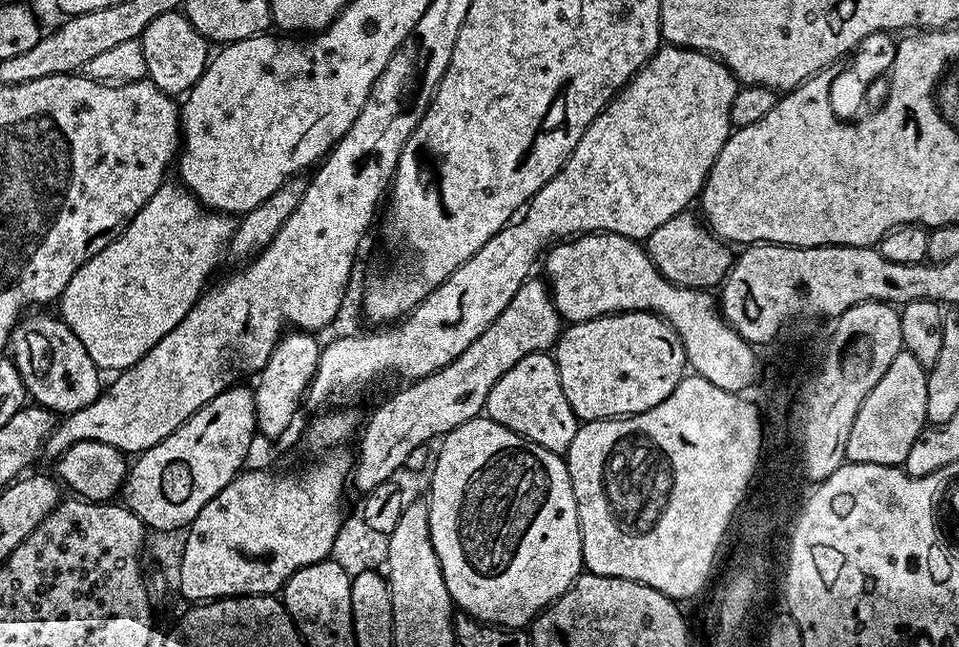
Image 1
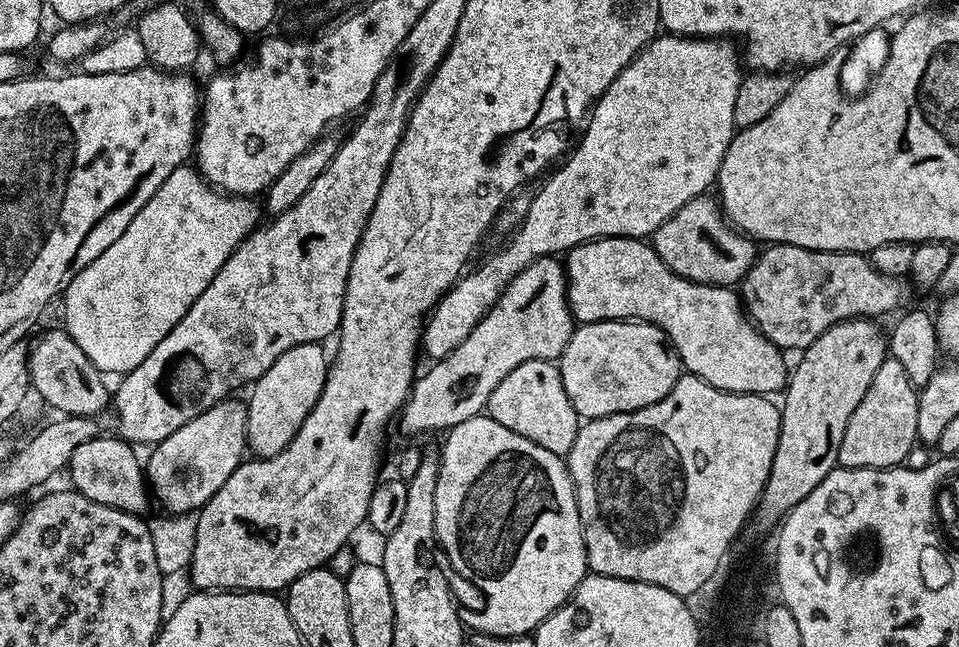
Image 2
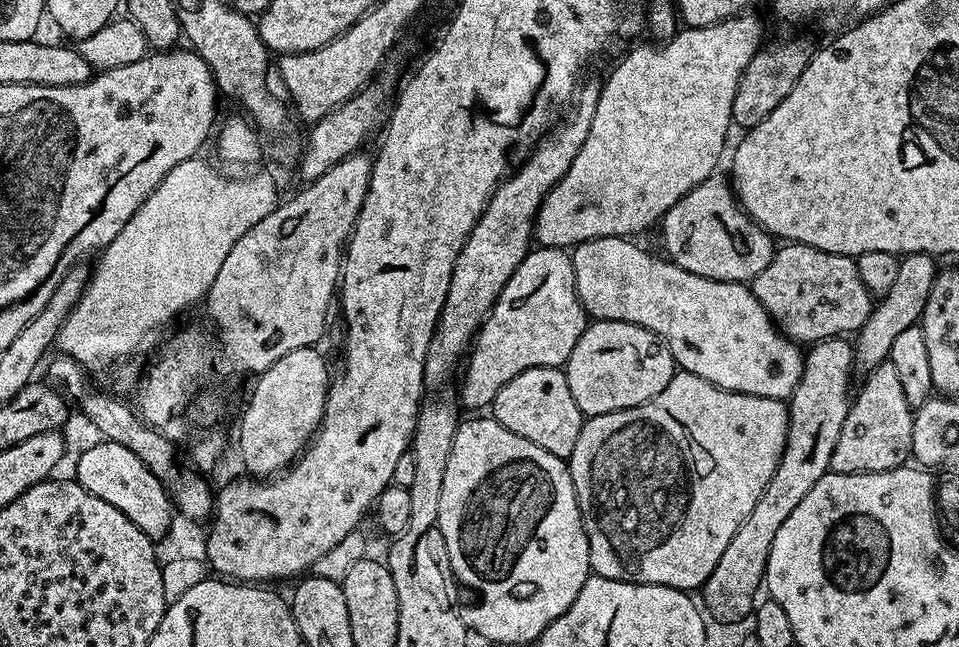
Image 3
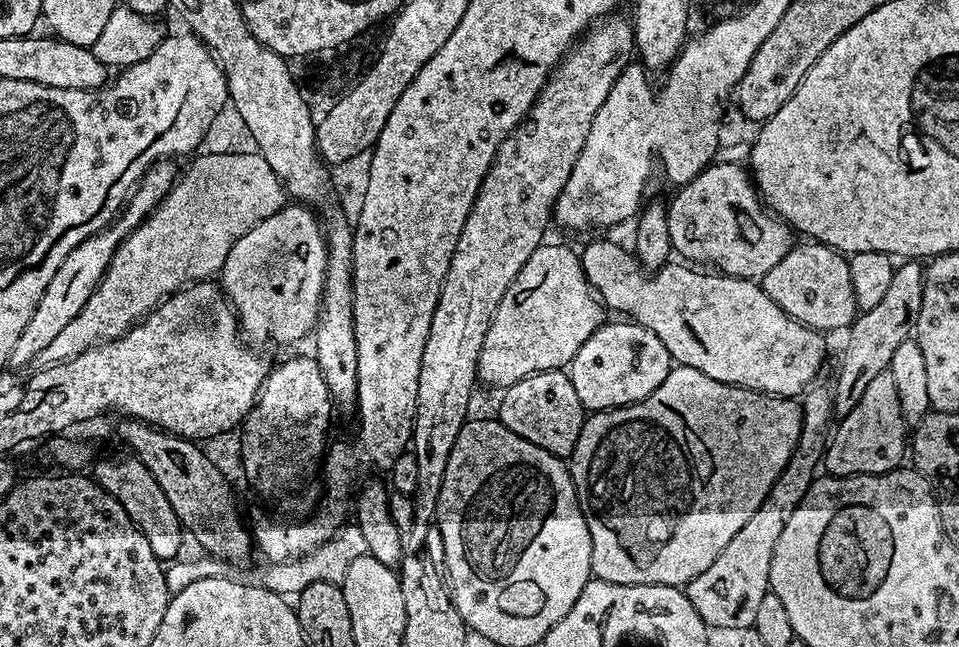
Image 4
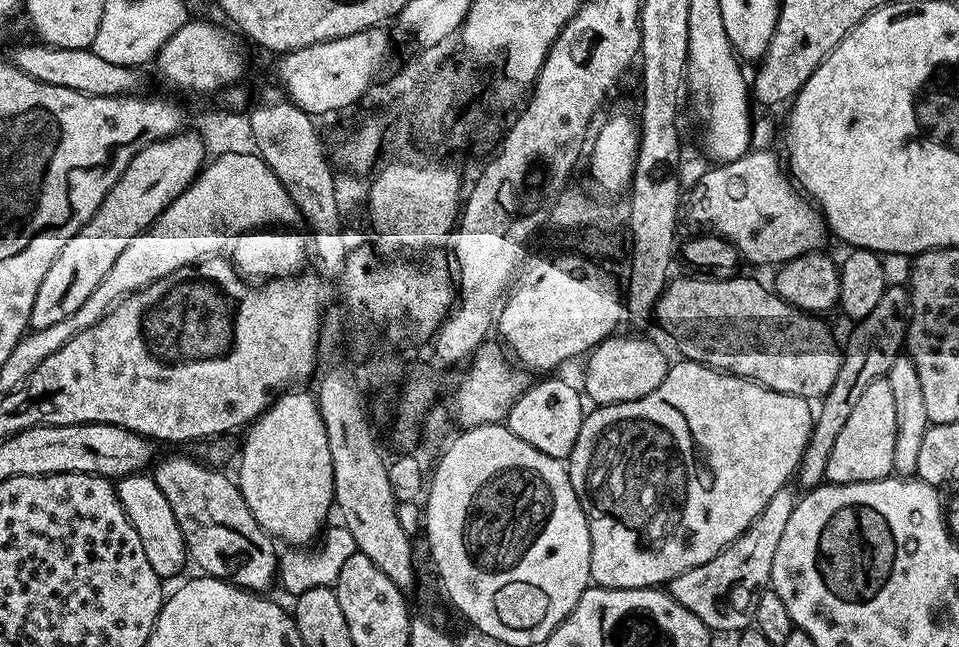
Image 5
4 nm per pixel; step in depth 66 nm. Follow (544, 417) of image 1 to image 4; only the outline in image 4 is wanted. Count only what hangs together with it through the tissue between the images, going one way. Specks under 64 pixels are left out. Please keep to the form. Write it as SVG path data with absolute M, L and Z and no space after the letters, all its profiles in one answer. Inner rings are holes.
M553 370L527 376L514 382L514 386L503 389L501 396L504 397L500 400L500 413L498 413L500 423L506 425L514 434L518 434L518 438L526 438L526 442L550 454L561 458L571 457L586 419L586 409L582 406L582 402L578 402L578 393L575 392L572 377L567 371Z

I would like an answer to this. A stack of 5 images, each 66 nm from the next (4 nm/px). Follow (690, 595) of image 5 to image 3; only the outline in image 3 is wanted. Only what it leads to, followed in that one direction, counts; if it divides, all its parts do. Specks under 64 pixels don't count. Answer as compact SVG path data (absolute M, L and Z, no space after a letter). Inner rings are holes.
M847 339L820 340L807 349L804 369L798 386L793 390L788 405L788 437L782 458L762 490L762 498L754 502L754 510L746 514L742 526L730 538L730 546L722 550L718 566L702 585L708 613L722 623L741 623L753 613L754 594L764 584L764 571L770 558L770 546L774 546L774 534L782 530L782 522L794 514L794 506L814 490L814 482L822 478L832 467L834 446L838 446L838 434L842 434L842 422L846 422L852 372L854 373L854 348Z

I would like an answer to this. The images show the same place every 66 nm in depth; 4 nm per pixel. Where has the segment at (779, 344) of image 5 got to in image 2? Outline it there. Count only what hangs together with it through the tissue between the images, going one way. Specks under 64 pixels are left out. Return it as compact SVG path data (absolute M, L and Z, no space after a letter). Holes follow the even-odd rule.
M601 236L599 240L588 240L585 244L574 246L566 253L566 275L568 277L568 309L572 311L573 321L580 324L593 324L599 320L645 320L648 324L656 324L668 335L668 340L676 348L680 356L681 365L691 375L699 380L705 380L710 386L721 388L724 392L743 392L745 394L773 394L779 393L788 383L790 364L784 361L785 353L777 344L770 342L759 332L755 324L748 318L744 311L743 303L732 288L712 288L708 284L690 282L678 274L674 274L658 258L658 254L652 249L651 243L635 236Z

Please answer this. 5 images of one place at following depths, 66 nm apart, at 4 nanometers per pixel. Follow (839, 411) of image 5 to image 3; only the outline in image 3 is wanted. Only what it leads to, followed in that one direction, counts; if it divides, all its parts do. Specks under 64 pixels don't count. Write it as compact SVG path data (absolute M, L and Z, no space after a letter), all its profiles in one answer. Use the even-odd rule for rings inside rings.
M925 252L910 254L900 260L898 275L894 286L886 295L875 301L870 318L860 327L854 336L854 364L861 373L867 374L875 370L878 365L885 363L890 354L890 346L894 346L898 334L902 330L913 327L926 310L926 298L930 298L930 290L936 281L938 271L937 261Z

